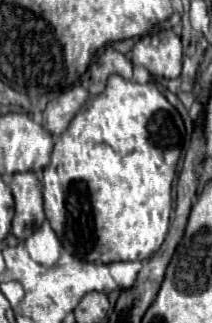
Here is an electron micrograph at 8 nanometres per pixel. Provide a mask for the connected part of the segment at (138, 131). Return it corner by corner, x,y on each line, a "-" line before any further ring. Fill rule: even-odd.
113,74
103,94
89,96
71,126
59,136
41,182
46,219
71,256
109,264
117,260
145,260
157,252
165,240
173,208
171,186
183,146
181,132
183,120
179,112
157,90
155,83
137,84

